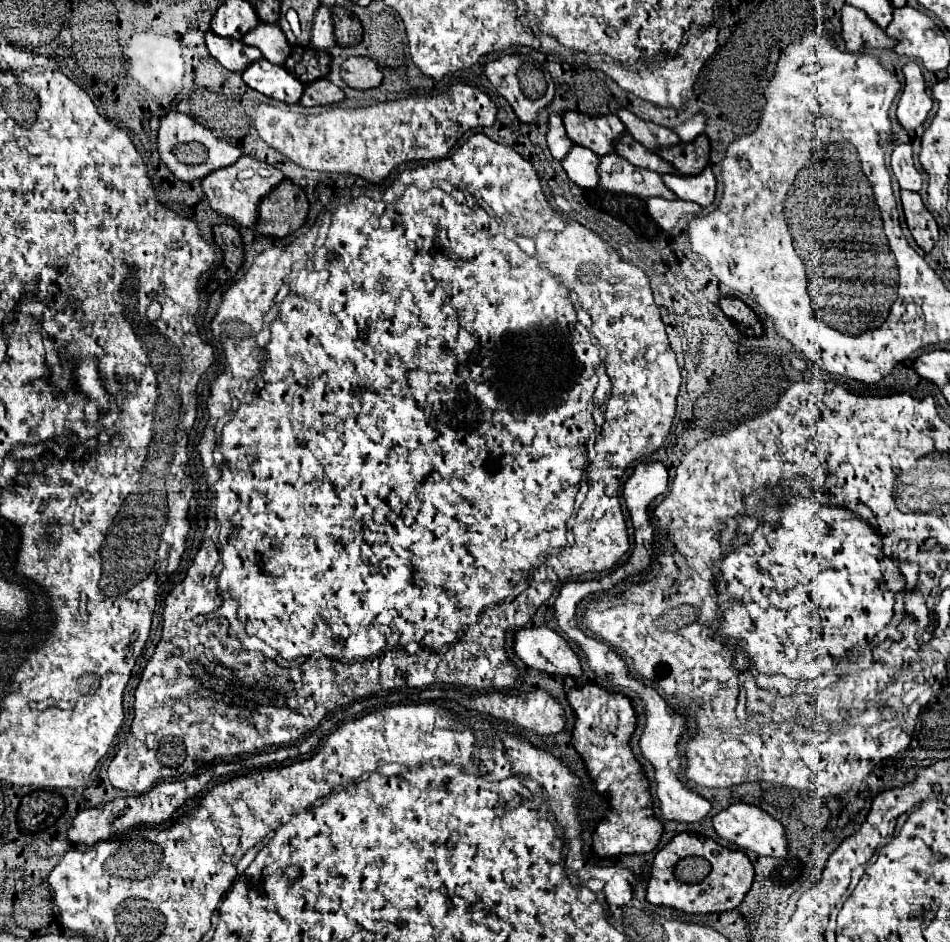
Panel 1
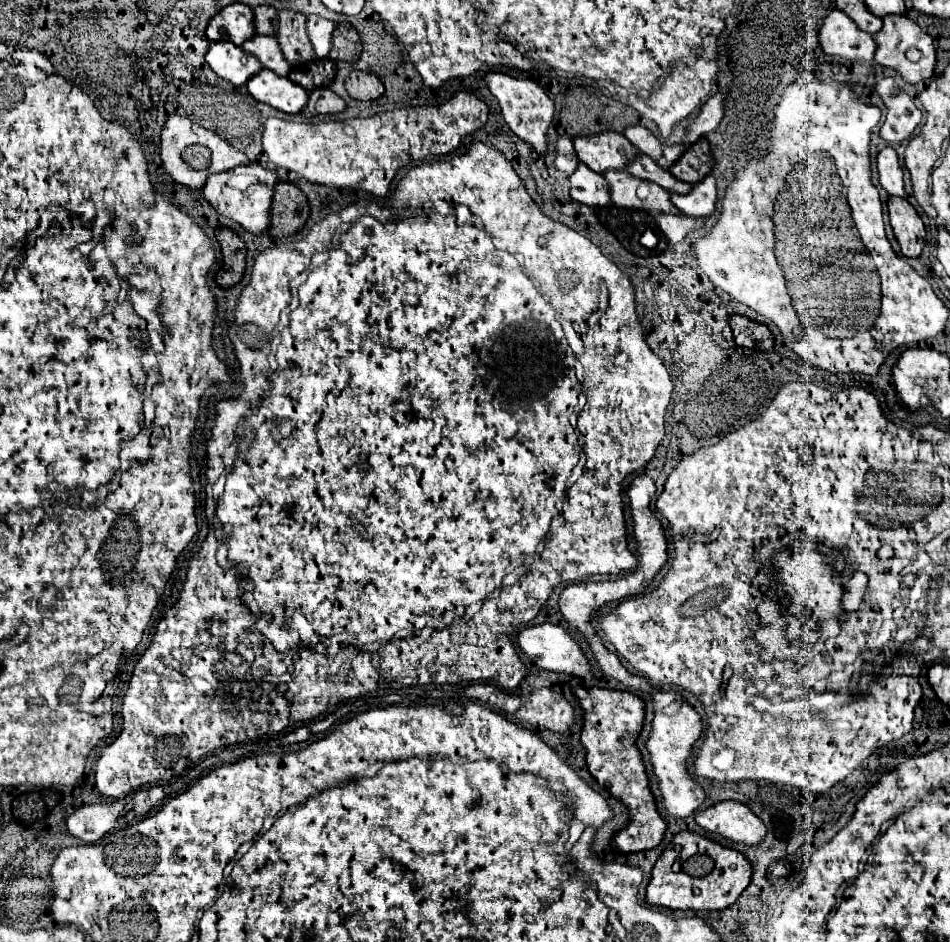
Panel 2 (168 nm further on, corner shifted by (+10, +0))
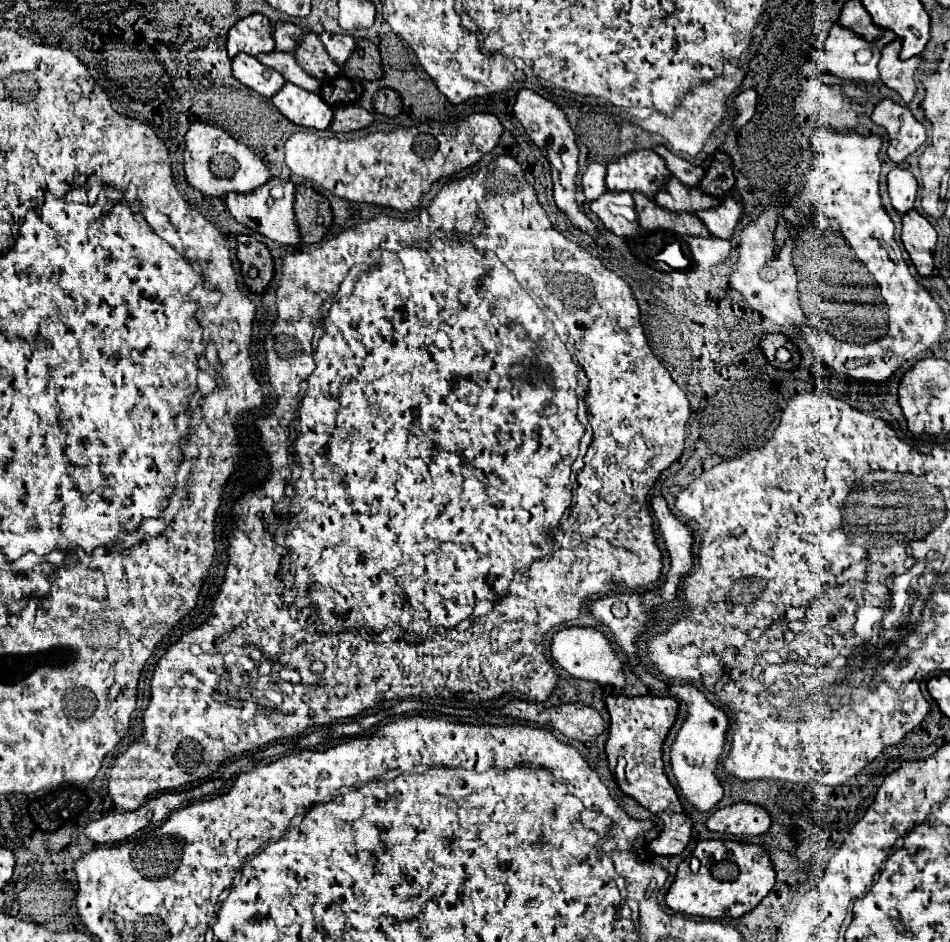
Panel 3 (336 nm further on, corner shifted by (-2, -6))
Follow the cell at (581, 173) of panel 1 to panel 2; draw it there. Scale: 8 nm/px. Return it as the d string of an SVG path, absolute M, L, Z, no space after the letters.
M578 165L578 169L570 175L570 195L574 201L588 207L606 207L610 205L608 181L604 175L594 173L586 165Z

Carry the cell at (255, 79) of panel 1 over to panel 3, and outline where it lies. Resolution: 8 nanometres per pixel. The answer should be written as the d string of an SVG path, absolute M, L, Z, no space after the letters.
M284 83L284 87L272 95L270 101L286 119L296 125L326 129L332 121L332 109L316 93L304 91L292 83Z

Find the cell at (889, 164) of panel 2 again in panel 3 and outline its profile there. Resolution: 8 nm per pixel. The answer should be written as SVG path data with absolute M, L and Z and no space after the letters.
M896 165L888 173L888 193L890 193L892 205L896 211L906 213L914 209L916 191L918 191L918 181L914 179L914 175L908 169Z

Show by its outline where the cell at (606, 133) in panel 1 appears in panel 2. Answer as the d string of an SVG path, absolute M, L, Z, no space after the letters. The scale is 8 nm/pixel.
M606 131L596 137L576 137L574 149L584 165L596 173L624 171L640 153L624 135Z

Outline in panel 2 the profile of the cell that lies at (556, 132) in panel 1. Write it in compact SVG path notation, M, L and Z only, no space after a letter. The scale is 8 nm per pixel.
M558 137L558 143L556 143L556 161L554 165L564 173L564 175L572 175L578 167L580 159L574 151L574 143L572 139L568 137Z

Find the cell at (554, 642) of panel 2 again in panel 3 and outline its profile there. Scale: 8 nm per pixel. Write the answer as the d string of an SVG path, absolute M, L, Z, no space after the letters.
M570 627L554 633L550 643L550 655L556 661L558 667L562 667L566 673L570 673L576 679L596 681L600 685L614 685L618 689L624 687L624 675L622 675L622 663L614 655L610 641L596 629L590 627Z

